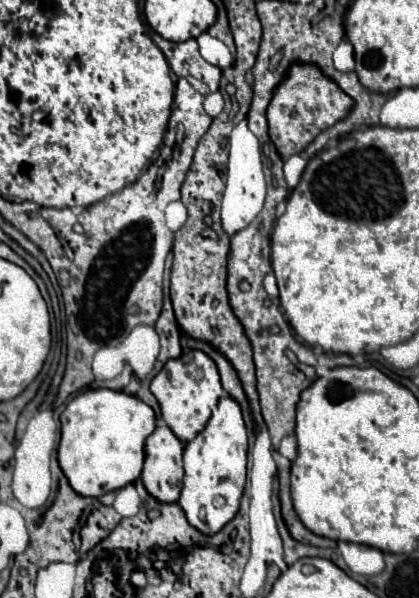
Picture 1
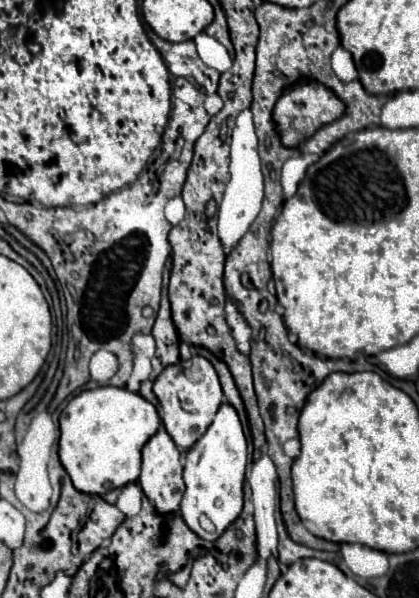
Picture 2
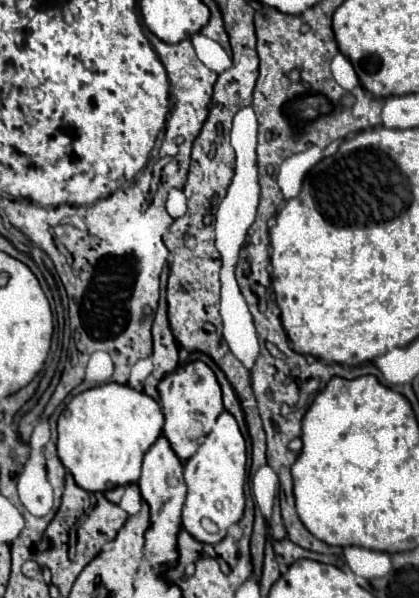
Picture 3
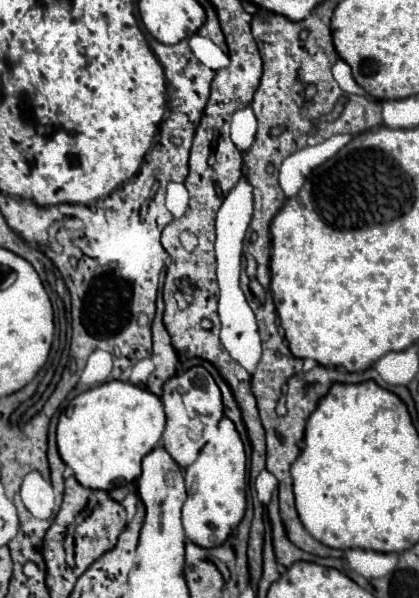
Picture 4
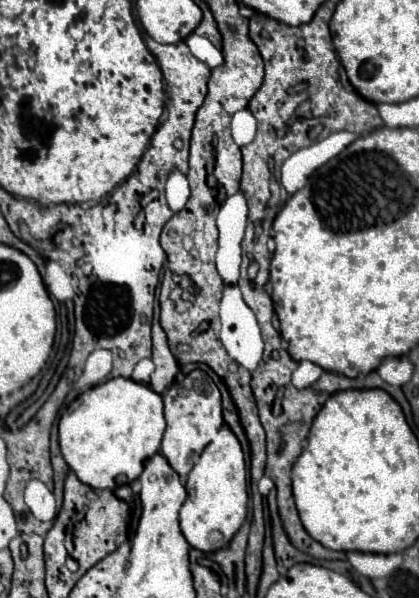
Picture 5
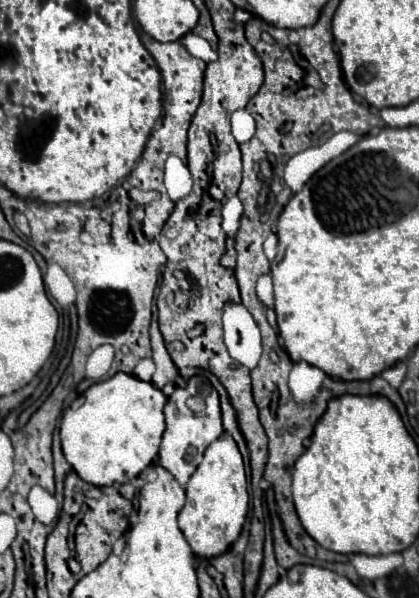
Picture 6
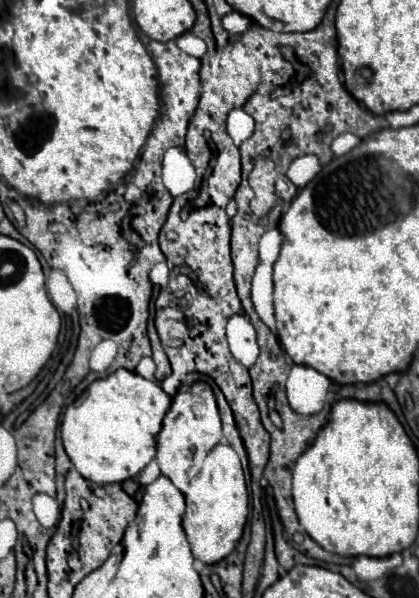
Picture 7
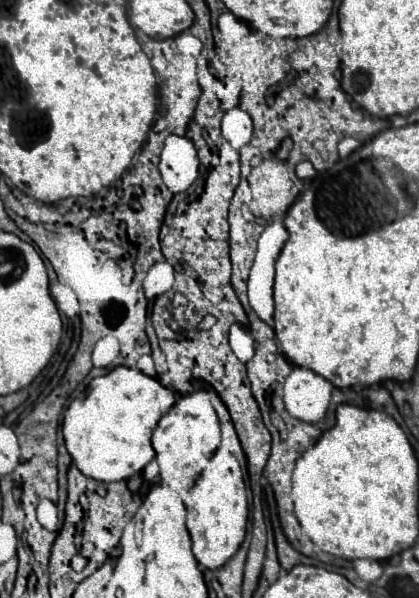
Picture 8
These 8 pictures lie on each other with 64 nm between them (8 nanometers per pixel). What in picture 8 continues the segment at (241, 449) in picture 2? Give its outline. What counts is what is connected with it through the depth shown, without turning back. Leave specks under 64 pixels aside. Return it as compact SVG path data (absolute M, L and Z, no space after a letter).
M220 446L186 494L184 504L188 508L186 528L192 538L192 552L196 560L210 570L222 568L244 542L248 524L248 494L236 456Z

